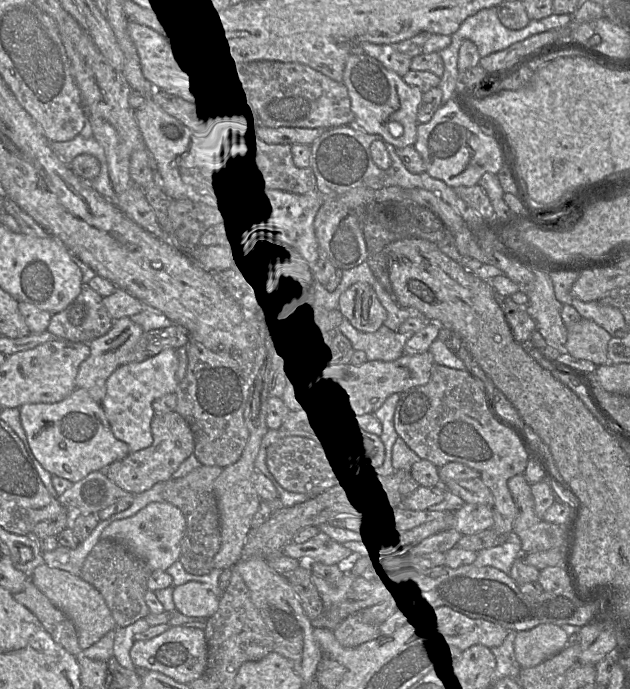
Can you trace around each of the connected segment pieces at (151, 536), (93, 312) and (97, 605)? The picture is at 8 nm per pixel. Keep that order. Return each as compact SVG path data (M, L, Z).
M152 502L133 516L112 522L103 530L100 539L121 543L151 570L166 571L180 558L181 541L185 531L185 517L176 506L169 502Z
M82 283L81 291L76 299L62 311L52 314L46 331L59 339L88 344L95 338L106 334L111 329L113 322L114 320L103 304L103 297L94 291L89 284Z
M44 563L35 568L31 580L73 622L78 632L78 641L82 650L89 648L108 632L117 628L115 619L101 593L80 576L52 568Z

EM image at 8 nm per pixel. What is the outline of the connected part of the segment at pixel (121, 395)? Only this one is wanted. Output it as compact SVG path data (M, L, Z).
M168 348L142 362L130 362L119 366L107 379L106 395L101 405L114 436L128 445L130 453L152 444L151 422L156 414L153 402L176 391L179 385L176 378L178 365L177 350Z

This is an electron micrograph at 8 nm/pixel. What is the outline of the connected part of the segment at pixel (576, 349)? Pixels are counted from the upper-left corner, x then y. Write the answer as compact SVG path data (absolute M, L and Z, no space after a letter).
M582 317L567 327L565 350L577 359L606 364L610 338L609 332L595 321Z

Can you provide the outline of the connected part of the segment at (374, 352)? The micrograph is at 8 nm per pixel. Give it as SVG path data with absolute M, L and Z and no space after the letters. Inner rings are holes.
M341 314L334 327L341 332L350 349L361 350L367 361L394 361L404 354L407 340L415 332L399 333L382 326L375 332L361 332L354 328Z

